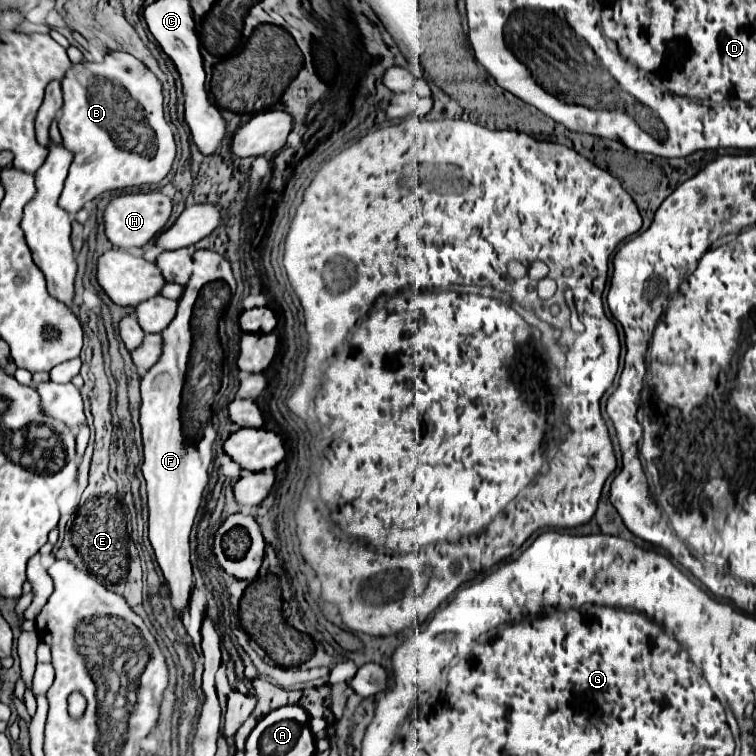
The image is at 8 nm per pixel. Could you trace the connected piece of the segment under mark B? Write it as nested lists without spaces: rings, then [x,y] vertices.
[[[122,51],[108,53],[102,63],[82,59],[80,63],[70,65],[60,83],[64,103],[56,121],[62,135],[62,145],[74,153],[64,191],[58,199],[58,205],[64,211],[76,215],[88,201],[100,197],[102,193],[160,183],[170,173],[176,159],[176,141],[164,117],[162,85],[142,61]]]

